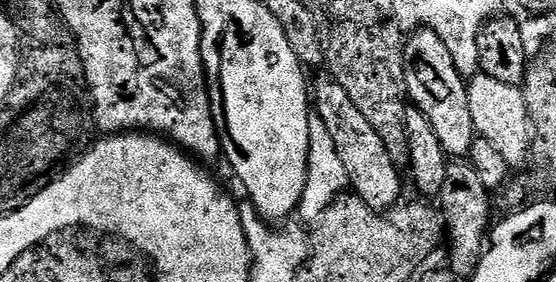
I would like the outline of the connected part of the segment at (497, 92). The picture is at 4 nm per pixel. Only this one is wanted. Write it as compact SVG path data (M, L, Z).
M477 74L467 81L470 98L470 118L474 118L474 126L479 139L491 142L499 150L502 158L506 158L509 166L516 166L530 156L530 145L534 135L532 117L528 115L528 107L524 101L524 93L517 85L498 82L498 78L490 78Z

